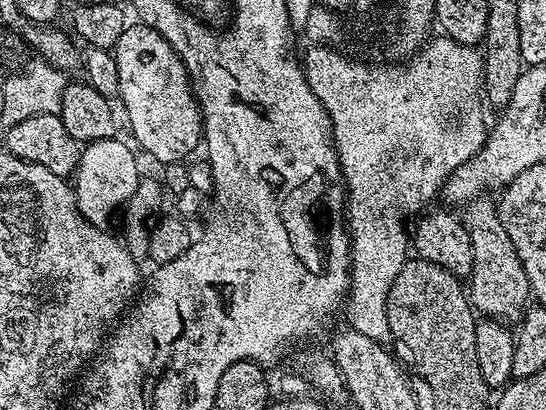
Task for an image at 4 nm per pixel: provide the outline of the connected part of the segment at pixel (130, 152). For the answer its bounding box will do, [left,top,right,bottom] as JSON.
[72,138,138,225]

